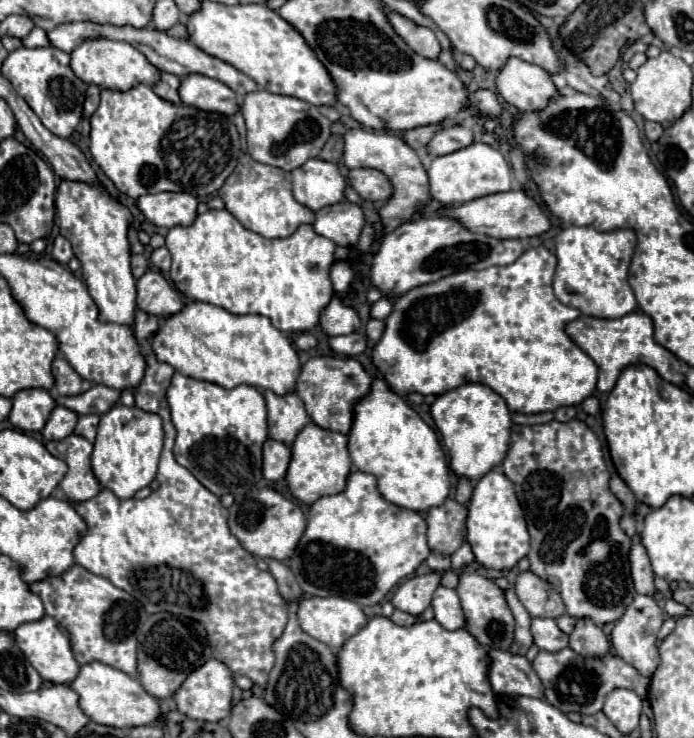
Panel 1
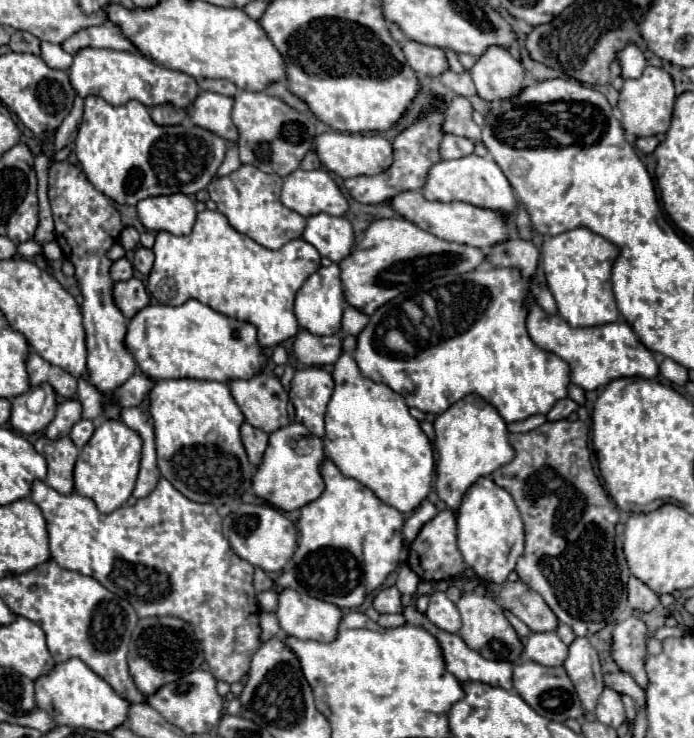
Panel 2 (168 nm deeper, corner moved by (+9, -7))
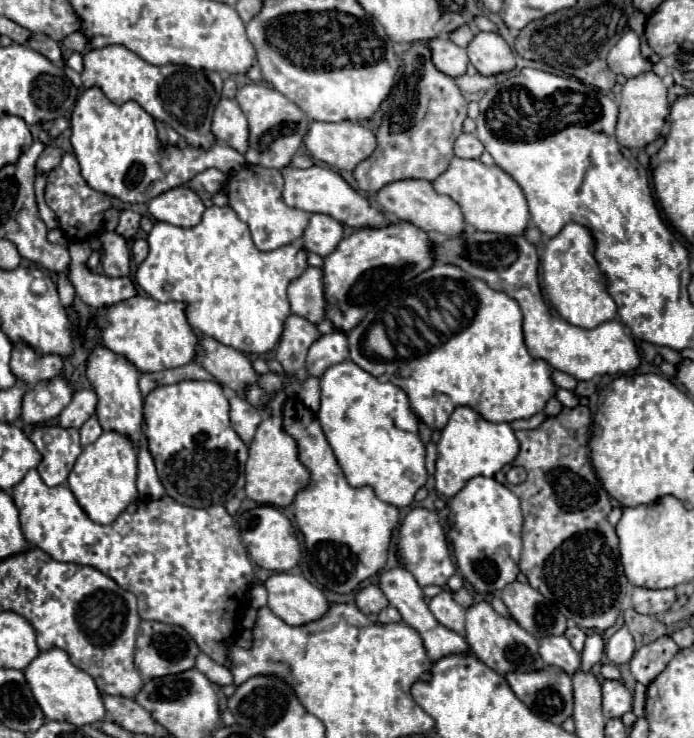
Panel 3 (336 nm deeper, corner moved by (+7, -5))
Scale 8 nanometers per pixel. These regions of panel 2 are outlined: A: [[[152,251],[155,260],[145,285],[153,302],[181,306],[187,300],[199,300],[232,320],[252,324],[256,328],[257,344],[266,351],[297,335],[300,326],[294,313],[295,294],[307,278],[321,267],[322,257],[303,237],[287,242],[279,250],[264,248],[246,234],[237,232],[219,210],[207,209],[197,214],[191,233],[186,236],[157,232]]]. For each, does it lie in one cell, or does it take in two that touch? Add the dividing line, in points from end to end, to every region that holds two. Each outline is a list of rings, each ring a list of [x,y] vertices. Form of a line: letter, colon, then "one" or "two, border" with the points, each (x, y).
A: one

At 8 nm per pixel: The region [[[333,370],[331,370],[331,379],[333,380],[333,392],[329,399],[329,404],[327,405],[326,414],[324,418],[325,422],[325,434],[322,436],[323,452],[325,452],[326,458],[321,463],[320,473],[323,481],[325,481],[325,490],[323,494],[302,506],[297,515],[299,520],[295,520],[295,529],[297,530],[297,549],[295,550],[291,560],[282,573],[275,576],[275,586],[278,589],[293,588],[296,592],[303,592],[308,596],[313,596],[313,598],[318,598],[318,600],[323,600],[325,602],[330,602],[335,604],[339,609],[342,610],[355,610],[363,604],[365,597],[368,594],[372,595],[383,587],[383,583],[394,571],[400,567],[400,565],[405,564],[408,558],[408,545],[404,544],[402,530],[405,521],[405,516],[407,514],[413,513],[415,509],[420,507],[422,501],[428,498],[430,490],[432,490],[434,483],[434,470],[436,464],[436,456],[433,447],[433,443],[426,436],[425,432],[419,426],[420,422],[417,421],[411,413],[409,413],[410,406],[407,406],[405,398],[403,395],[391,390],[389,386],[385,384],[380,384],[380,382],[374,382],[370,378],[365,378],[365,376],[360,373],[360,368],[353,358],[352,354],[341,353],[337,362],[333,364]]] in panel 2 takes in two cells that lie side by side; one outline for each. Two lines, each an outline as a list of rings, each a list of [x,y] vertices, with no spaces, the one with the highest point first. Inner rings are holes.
[[[341,353],[332,365],[334,388],[324,418],[323,452],[343,476],[361,482],[398,512],[413,513],[433,487],[437,459],[433,443],[409,413],[403,395],[365,378],[352,354]]]
[[[327,456],[321,463],[321,477],[325,481],[323,494],[302,506],[295,520],[297,549],[282,573],[275,576],[278,589],[293,588],[318,600],[335,604],[342,610],[355,610],[363,604],[368,594],[372,595],[383,587],[383,583],[394,571],[405,564],[408,558],[408,545],[404,544],[402,530],[406,514],[385,504],[370,488],[343,476],[335,463]]]

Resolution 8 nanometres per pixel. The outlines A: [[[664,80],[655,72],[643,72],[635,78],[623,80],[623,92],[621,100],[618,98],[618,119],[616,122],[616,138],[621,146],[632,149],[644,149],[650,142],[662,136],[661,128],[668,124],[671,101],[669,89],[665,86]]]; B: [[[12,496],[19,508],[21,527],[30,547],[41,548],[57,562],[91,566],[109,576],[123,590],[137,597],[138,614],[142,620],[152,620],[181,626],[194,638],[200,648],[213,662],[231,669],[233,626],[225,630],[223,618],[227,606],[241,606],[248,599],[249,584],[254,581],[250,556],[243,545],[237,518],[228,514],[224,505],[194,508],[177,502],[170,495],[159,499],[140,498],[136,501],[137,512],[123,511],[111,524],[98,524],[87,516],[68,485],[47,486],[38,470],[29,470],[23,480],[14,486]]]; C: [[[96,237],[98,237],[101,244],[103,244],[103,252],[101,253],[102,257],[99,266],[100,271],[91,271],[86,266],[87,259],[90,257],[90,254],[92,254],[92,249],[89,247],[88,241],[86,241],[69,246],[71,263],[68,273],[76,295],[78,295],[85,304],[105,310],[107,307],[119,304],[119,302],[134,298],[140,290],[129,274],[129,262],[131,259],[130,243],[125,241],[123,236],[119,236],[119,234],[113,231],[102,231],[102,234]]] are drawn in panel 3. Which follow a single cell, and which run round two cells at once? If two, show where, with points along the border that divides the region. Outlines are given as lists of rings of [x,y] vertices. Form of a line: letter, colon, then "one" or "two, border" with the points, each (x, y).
A: one
B: one
C: two, border (99, 271), (109, 276), (129, 276)

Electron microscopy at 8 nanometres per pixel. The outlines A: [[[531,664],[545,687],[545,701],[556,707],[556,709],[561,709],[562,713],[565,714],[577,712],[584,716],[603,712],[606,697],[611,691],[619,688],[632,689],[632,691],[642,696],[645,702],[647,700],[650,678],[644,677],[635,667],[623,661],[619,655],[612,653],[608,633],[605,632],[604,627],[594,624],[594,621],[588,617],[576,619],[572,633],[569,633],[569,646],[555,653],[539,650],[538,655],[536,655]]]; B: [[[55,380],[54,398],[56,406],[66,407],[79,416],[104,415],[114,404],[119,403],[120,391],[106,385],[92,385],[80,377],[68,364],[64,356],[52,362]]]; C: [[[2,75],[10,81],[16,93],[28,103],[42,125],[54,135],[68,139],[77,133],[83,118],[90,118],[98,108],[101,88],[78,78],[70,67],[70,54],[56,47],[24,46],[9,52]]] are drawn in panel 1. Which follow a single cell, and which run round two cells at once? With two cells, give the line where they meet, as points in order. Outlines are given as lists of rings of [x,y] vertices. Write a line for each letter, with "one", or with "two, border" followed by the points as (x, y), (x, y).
A: two, border (568, 646), (579, 654), (588, 656), (600, 656), (611, 653)
B: two, border (93, 386), (80, 394), (54, 395)
C: two, border (89, 84), (86, 87), (82, 105), (83, 117)

